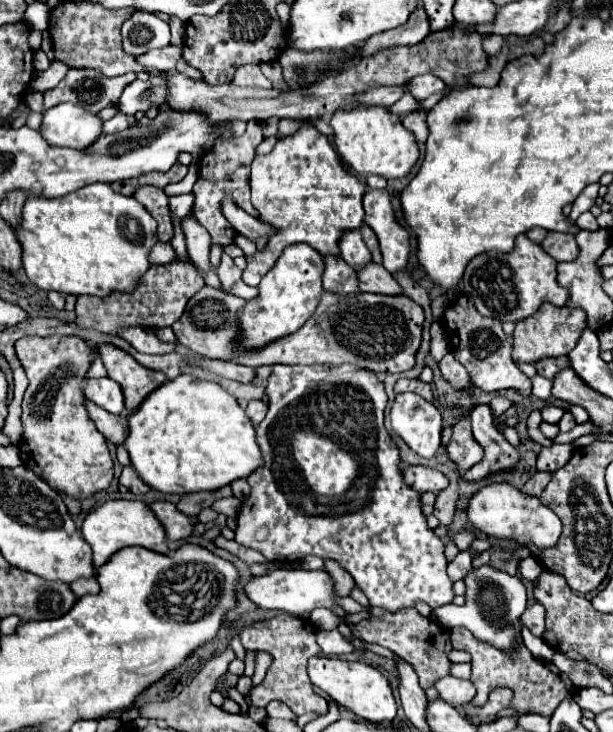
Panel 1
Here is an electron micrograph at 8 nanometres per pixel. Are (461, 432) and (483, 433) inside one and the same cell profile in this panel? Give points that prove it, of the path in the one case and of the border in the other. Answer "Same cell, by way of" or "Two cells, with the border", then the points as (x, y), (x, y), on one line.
Two cells, with the border (463, 473), (477, 465), (484, 456), (484, 448), (474, 439), (471, 419), (469, 417)

